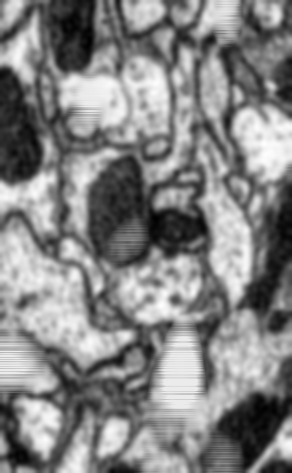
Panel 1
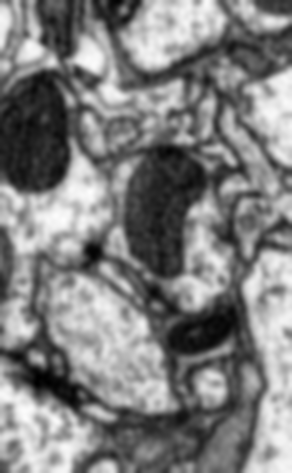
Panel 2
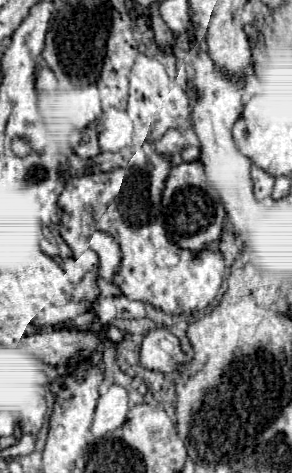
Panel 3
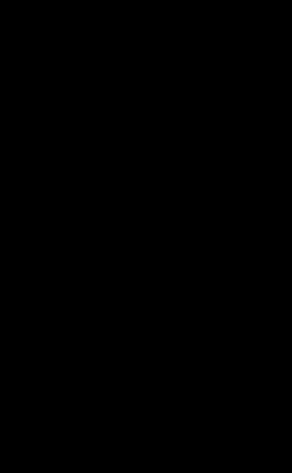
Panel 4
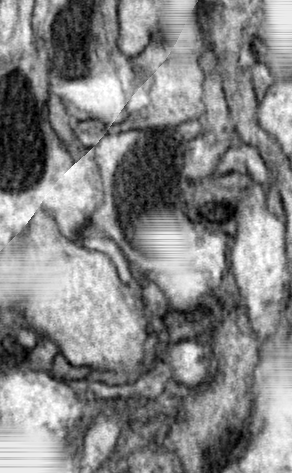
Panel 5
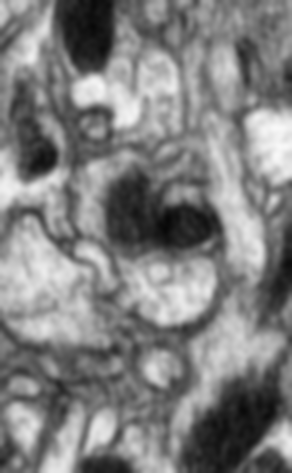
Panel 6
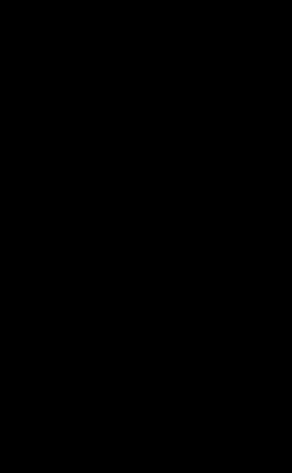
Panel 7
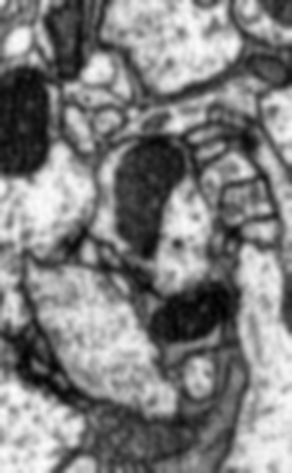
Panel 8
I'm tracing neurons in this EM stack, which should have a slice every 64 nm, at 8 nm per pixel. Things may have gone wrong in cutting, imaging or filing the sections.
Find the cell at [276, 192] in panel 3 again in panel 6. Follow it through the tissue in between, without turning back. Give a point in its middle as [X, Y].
[274, 202]

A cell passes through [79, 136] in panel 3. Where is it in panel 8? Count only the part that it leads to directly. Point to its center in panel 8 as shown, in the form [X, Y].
[108, 120]

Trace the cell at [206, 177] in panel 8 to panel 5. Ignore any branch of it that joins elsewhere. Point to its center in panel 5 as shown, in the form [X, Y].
[245, 162]

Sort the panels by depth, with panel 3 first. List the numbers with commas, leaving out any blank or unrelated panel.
3, 6, 1, 5, 2, 8

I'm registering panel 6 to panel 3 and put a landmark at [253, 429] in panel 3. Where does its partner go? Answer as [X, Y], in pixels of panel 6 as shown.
[246, 444]

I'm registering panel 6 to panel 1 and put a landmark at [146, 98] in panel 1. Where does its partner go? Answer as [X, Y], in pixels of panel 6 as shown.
[161, 97]

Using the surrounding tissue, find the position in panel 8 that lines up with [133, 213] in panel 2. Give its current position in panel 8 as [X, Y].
[116, 201]

